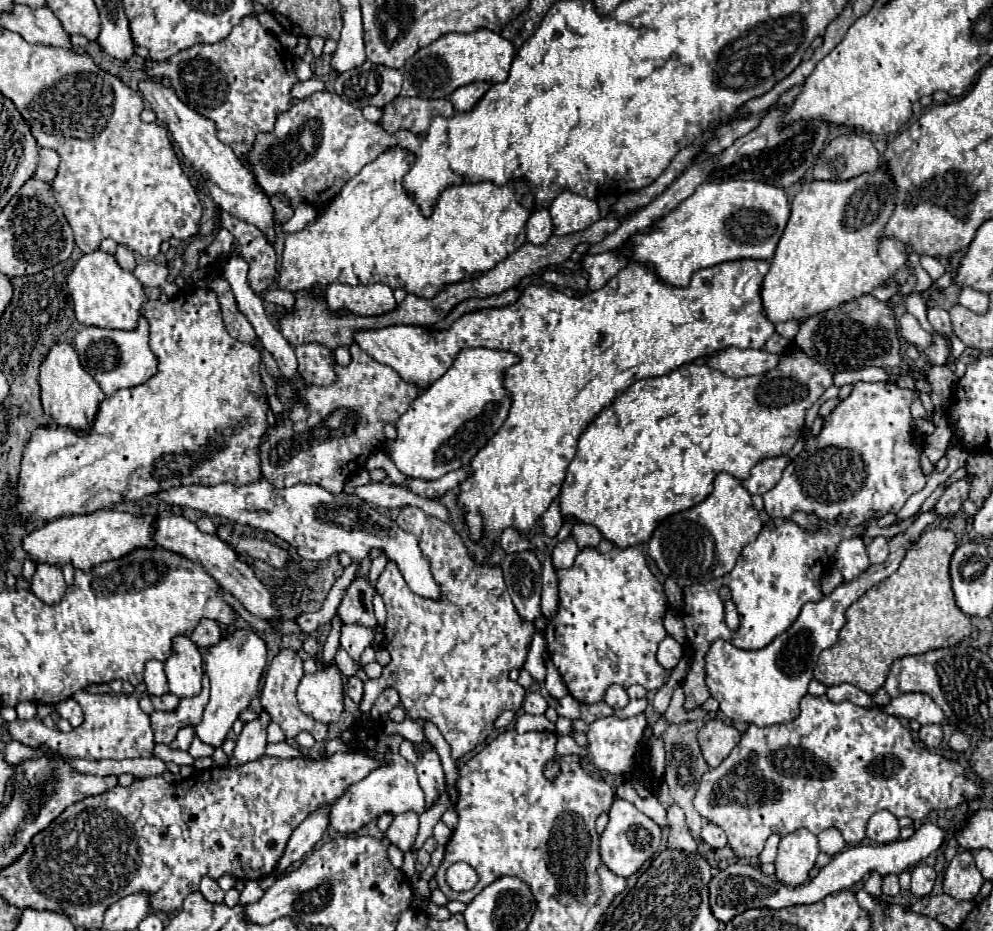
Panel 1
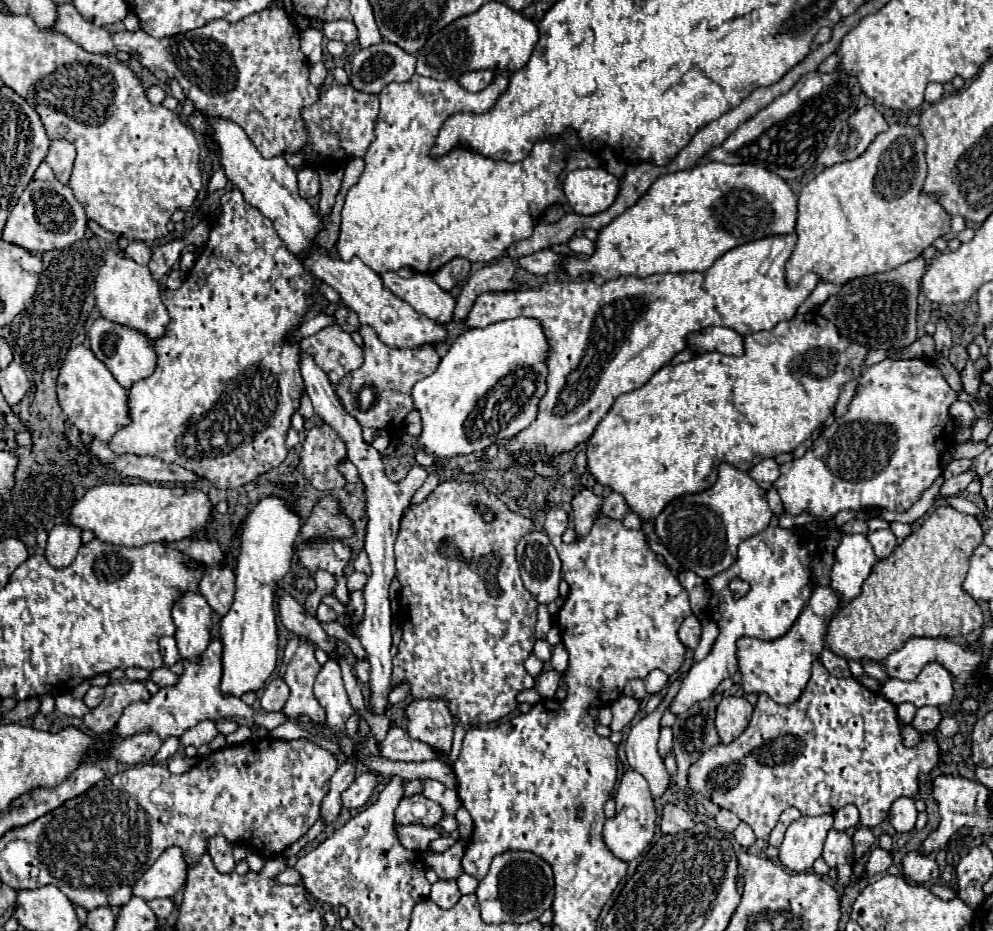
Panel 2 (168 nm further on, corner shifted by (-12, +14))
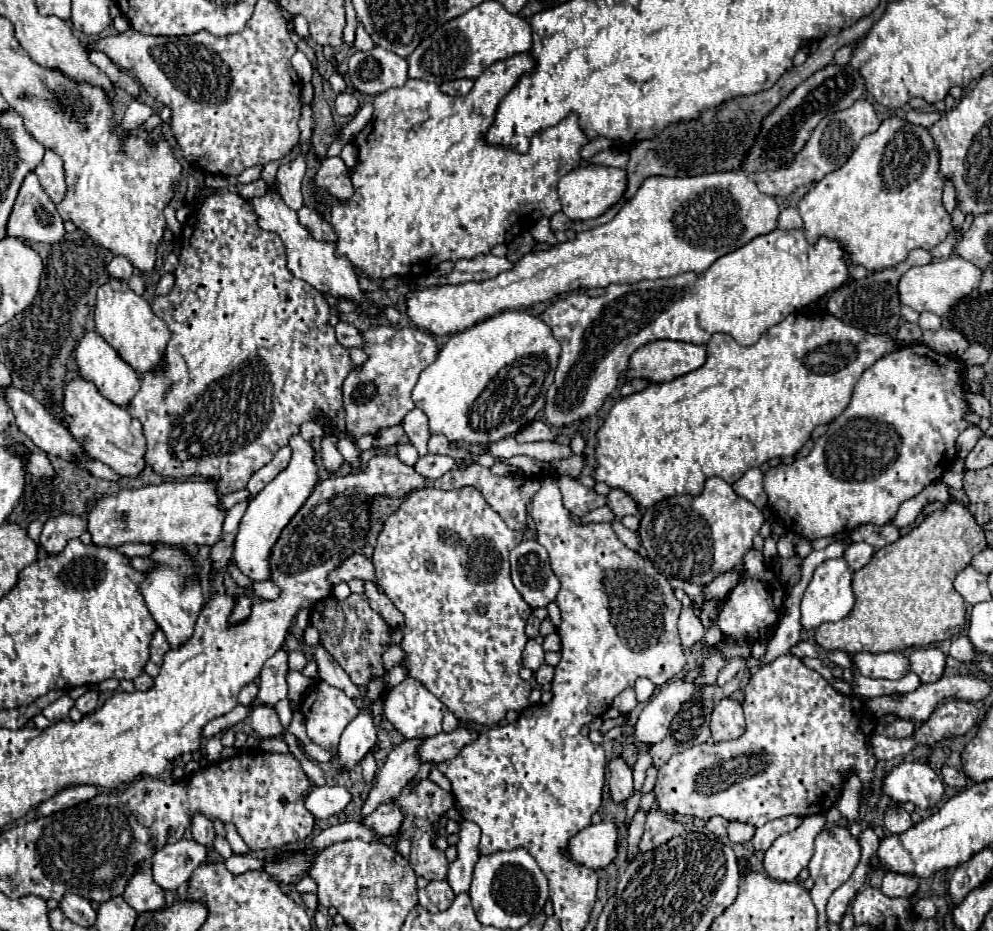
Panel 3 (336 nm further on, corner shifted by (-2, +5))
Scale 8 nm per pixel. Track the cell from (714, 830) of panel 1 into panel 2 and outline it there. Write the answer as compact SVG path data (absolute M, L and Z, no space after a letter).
M719 810L717 814L715 814L715 822L717 822L717 826L723 830L723 832L733 832L737 826L739 826L739 818L733 814L733 812L729 812L729 810Z

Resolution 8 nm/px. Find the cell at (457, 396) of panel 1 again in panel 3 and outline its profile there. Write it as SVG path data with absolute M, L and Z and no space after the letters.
M501 311L471 329L449 337L435 363L421 371L413 389L413 401L429 417L431 433L443 433L449 441L459 441L461 445L485 447L515 435L535 419L539 409L543 409L547 389L551 387L557 369L559 353L561 345L545 321L529 315L527 311Z

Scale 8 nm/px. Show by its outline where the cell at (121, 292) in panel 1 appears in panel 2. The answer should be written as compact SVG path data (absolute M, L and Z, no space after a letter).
M113 248L105 250L105 262L97 270L95 300L97 300L95 306L101 312L101 316L111 322L141 330L141 332L145 332L145 336L149 340L157 340L159 336L165 334L169 314L161 302L159 282L151 276L147 266L137 264L135 260L127 258L125 254L121 254Z

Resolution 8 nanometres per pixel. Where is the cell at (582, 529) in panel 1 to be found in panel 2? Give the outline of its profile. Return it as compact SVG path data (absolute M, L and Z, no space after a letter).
M611 492L601 506L601 514L607 518L613 518L613 520L621 520L627 512L629 512L629 508L627 508L623 496L617 492Z

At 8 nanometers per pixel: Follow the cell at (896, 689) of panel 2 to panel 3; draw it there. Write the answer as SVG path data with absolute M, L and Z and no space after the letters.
M937 647L915 649L909 655L909 669L917 673L923 683L933 683L943 675L945 655Z

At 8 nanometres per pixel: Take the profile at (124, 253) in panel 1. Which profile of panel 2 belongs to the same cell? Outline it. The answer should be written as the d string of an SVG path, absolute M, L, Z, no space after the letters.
M135 240L135 242L129 242L129 246L125 248L125 256L135 260L137 264L147 264L149 258L151 258L151 250L149 250L149 246L145 242Z

